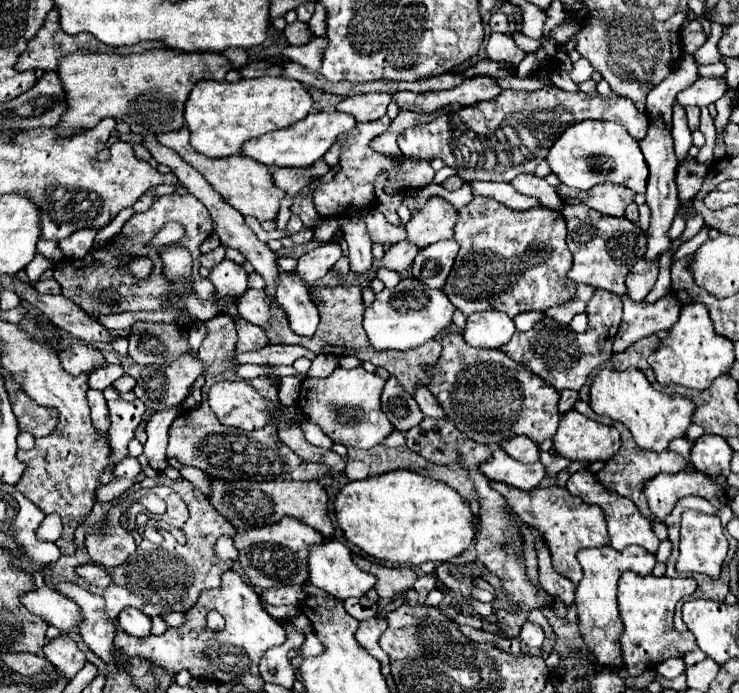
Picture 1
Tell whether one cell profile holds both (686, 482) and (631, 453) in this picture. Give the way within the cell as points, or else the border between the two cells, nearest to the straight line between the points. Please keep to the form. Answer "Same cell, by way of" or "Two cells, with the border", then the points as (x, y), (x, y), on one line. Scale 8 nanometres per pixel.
Two cells, with the border (656, 521), (653, 513), (650, 511), (647, 497), (644, 495), (643, 486), (661, 474), (676, 474), (686, 470)

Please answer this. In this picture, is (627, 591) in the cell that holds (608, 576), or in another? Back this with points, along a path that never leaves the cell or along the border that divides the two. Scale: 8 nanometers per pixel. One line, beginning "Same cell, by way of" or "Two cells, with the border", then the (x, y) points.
Two cells, with the border (622, 631), (624, 624), (620, 619), (620, 612), (616, 602), (616, 586), (622, 573), (633, 571), (641, 576), (652, 574)

